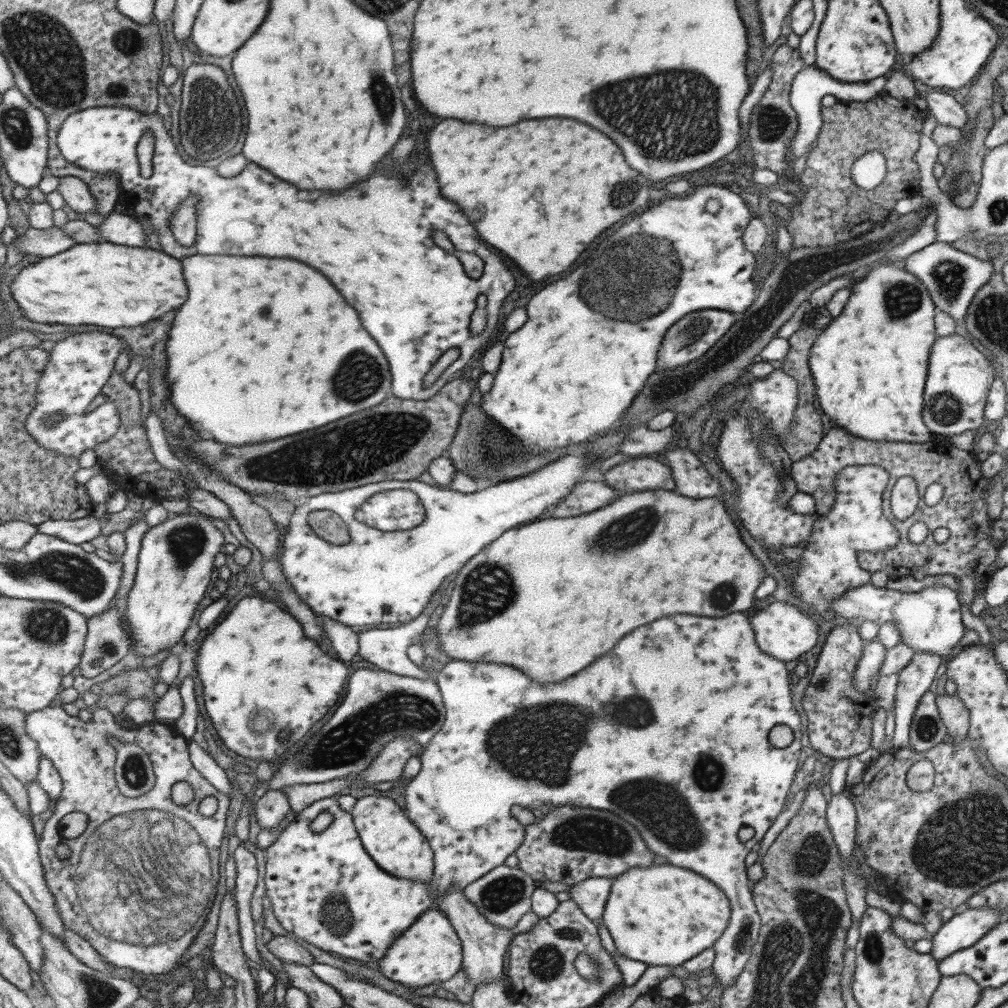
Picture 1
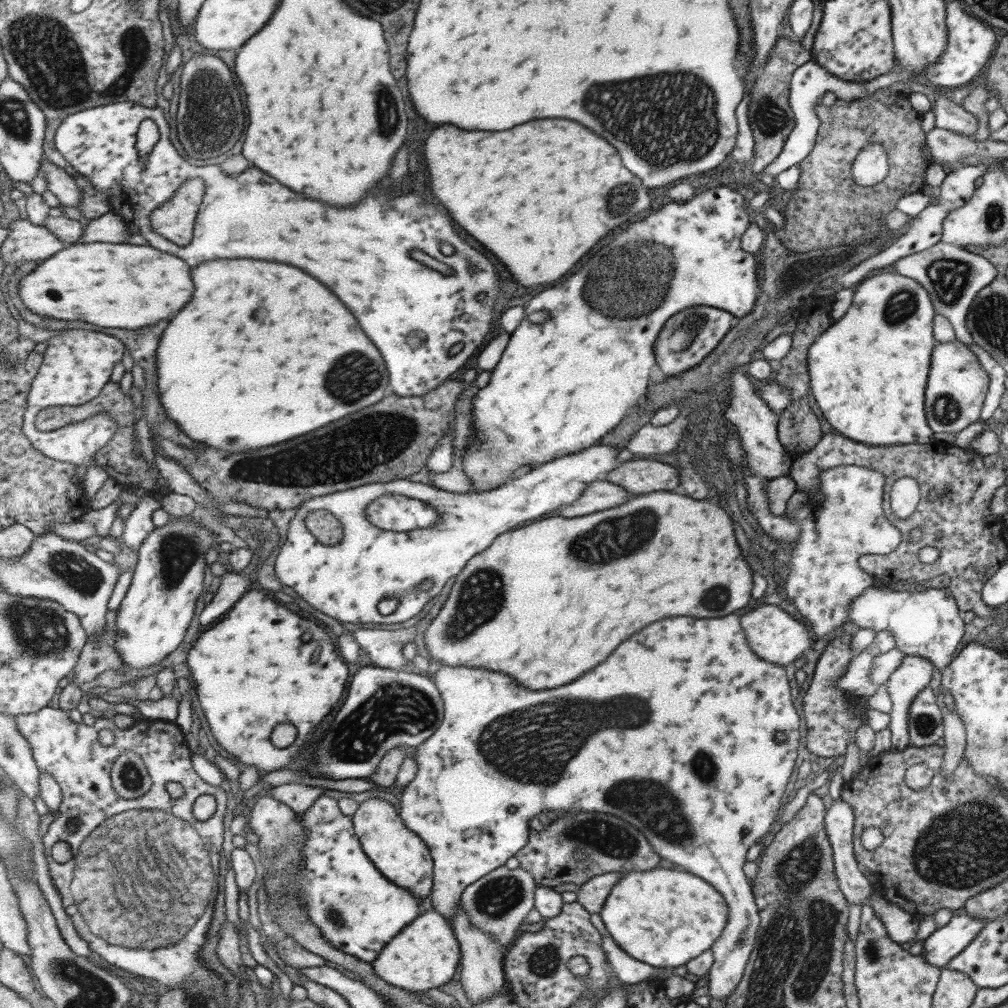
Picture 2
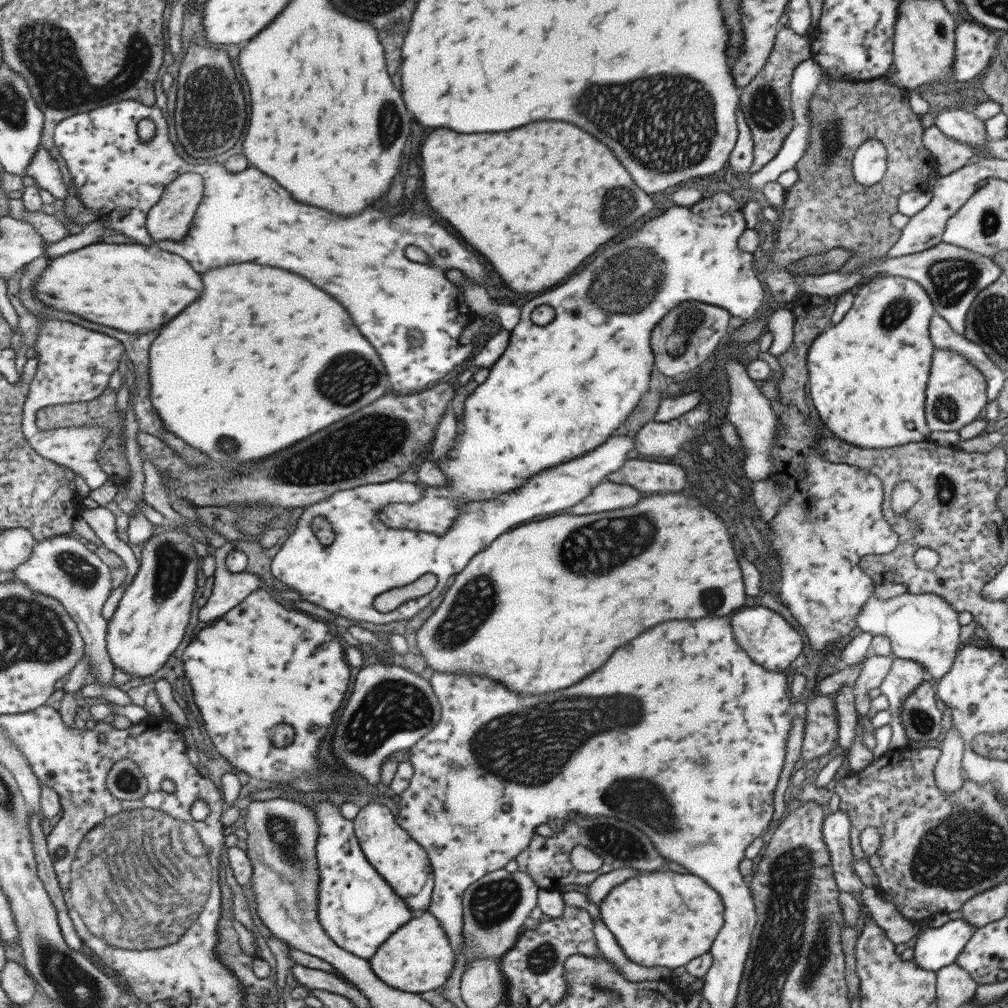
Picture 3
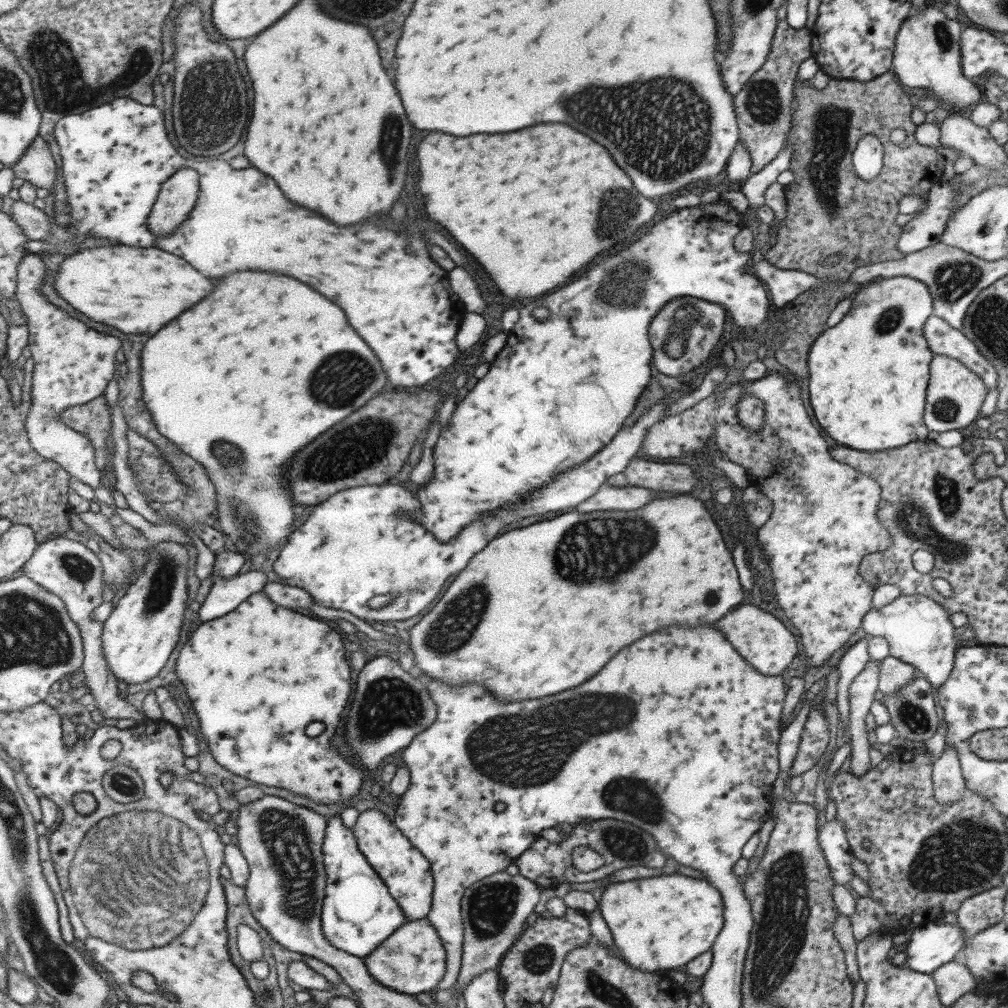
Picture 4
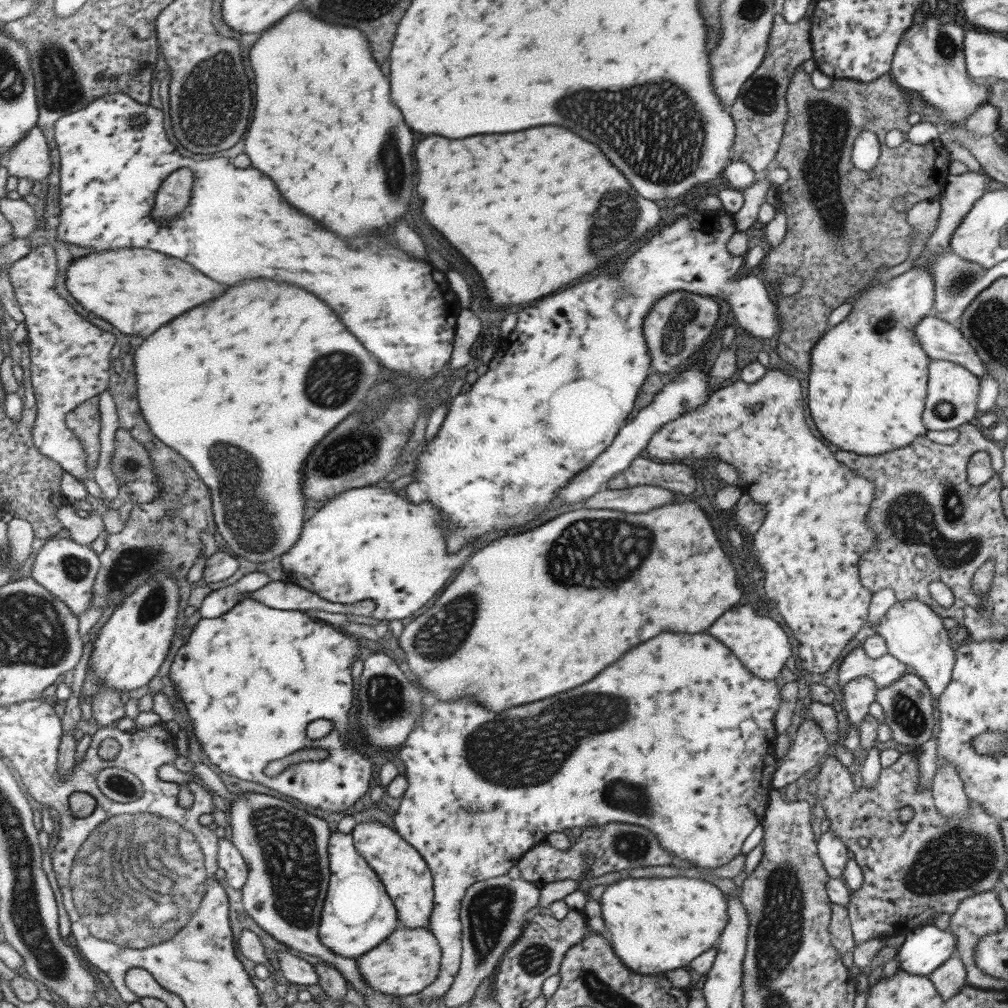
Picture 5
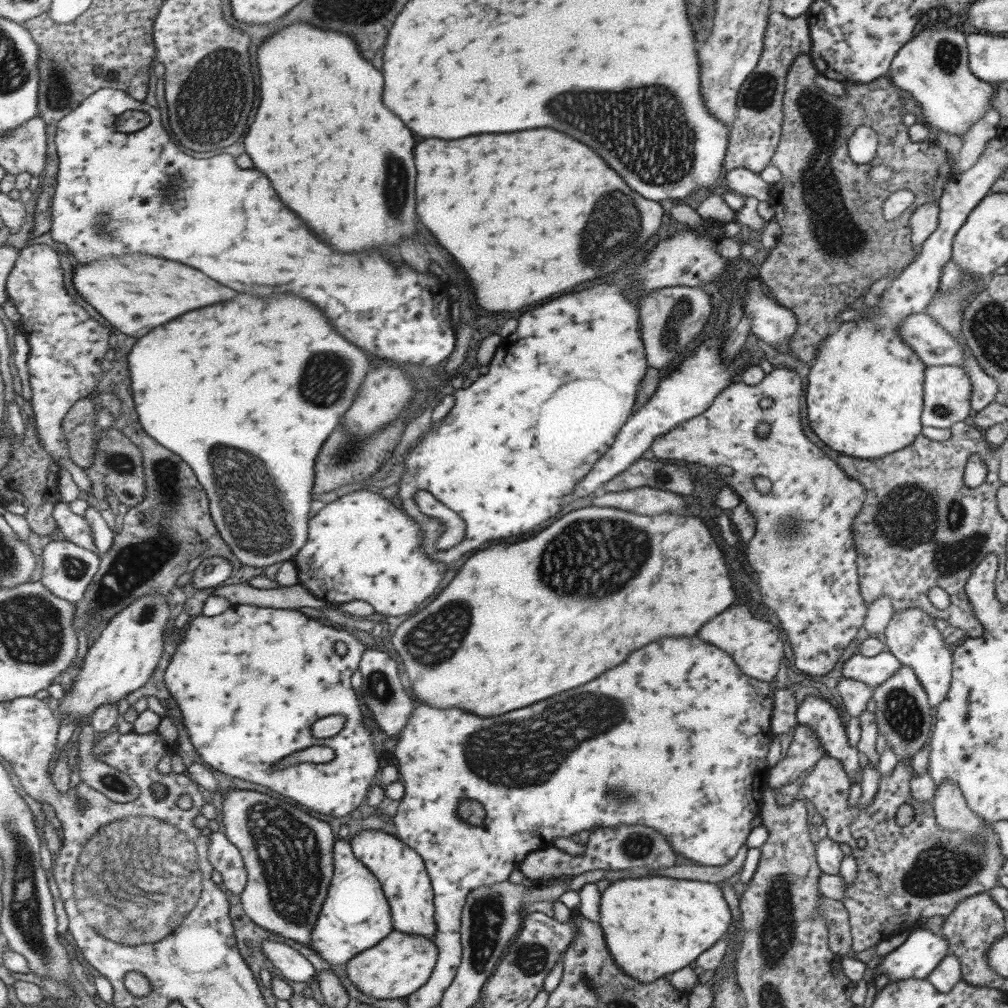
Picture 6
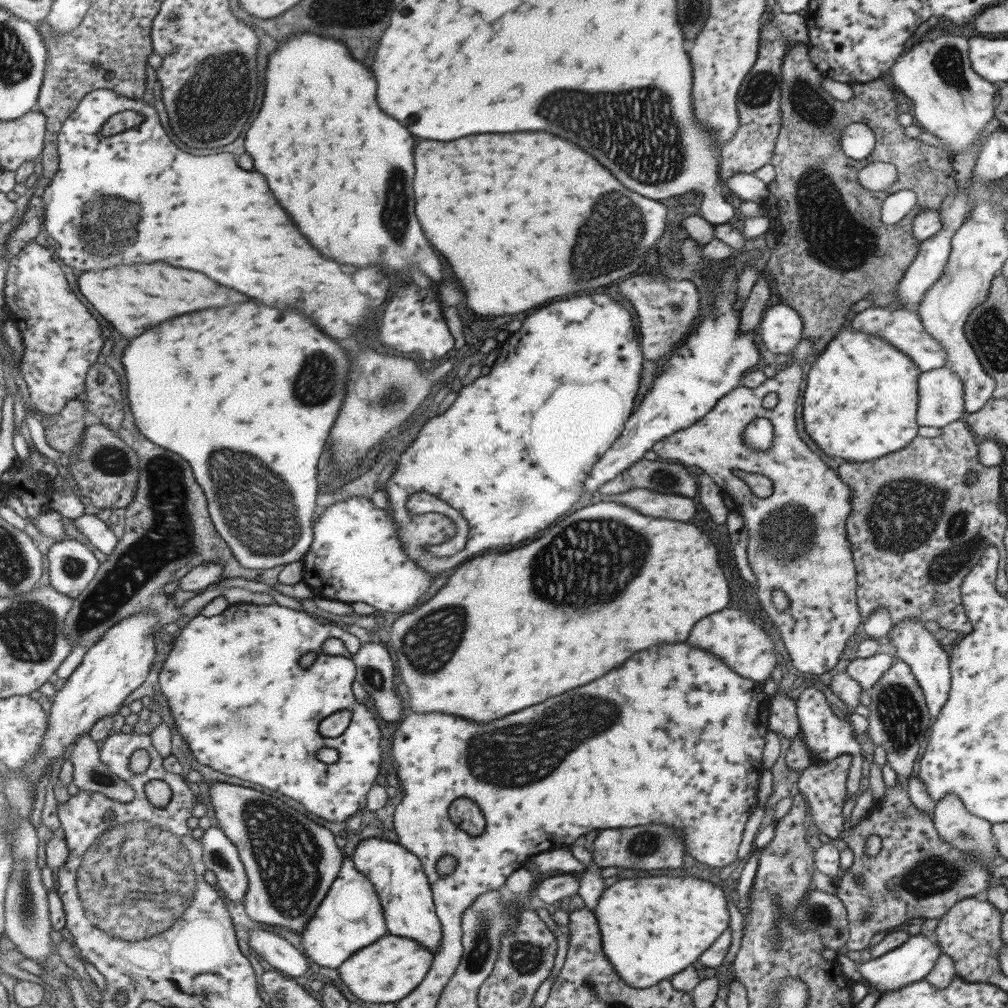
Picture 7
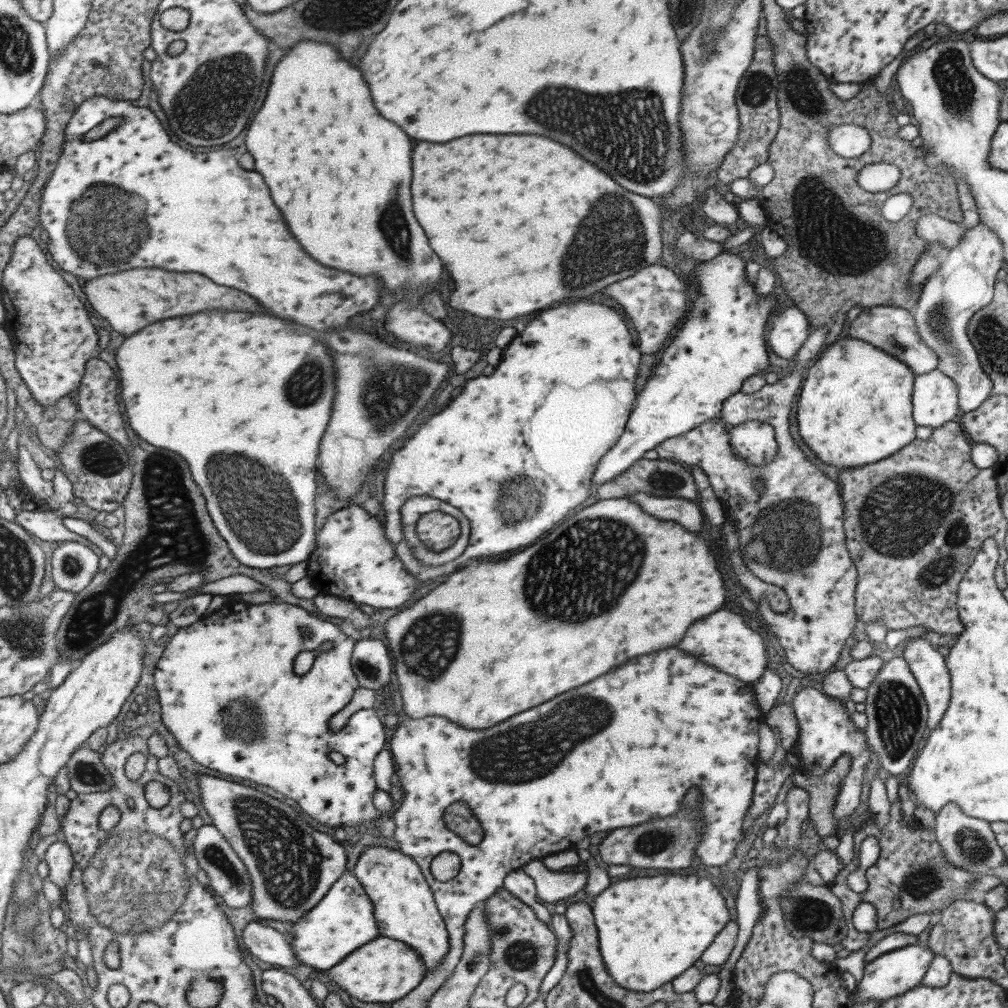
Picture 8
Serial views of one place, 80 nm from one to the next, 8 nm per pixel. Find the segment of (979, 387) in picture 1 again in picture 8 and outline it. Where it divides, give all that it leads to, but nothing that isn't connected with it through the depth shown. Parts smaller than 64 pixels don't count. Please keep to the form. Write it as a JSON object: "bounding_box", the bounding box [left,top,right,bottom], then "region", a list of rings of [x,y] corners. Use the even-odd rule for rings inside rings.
{"bounding_box":[911,369,959,429],"region":[[[936,369],[914,376],[911,402],[916,426],[934,429],[959,412],[955,383]]]}

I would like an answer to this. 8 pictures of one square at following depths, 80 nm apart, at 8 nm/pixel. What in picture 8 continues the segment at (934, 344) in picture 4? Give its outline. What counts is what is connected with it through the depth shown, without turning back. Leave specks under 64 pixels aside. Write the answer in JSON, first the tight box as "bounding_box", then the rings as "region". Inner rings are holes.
{"bounding_box":[847,306,937,375],"region":[[[893,306],[865,307],[849,323],[847,336],[862,340],[879,351],[894,356],[915,375],[925,374],[937,366],[937,355],[919,338],[911,311]]]}

